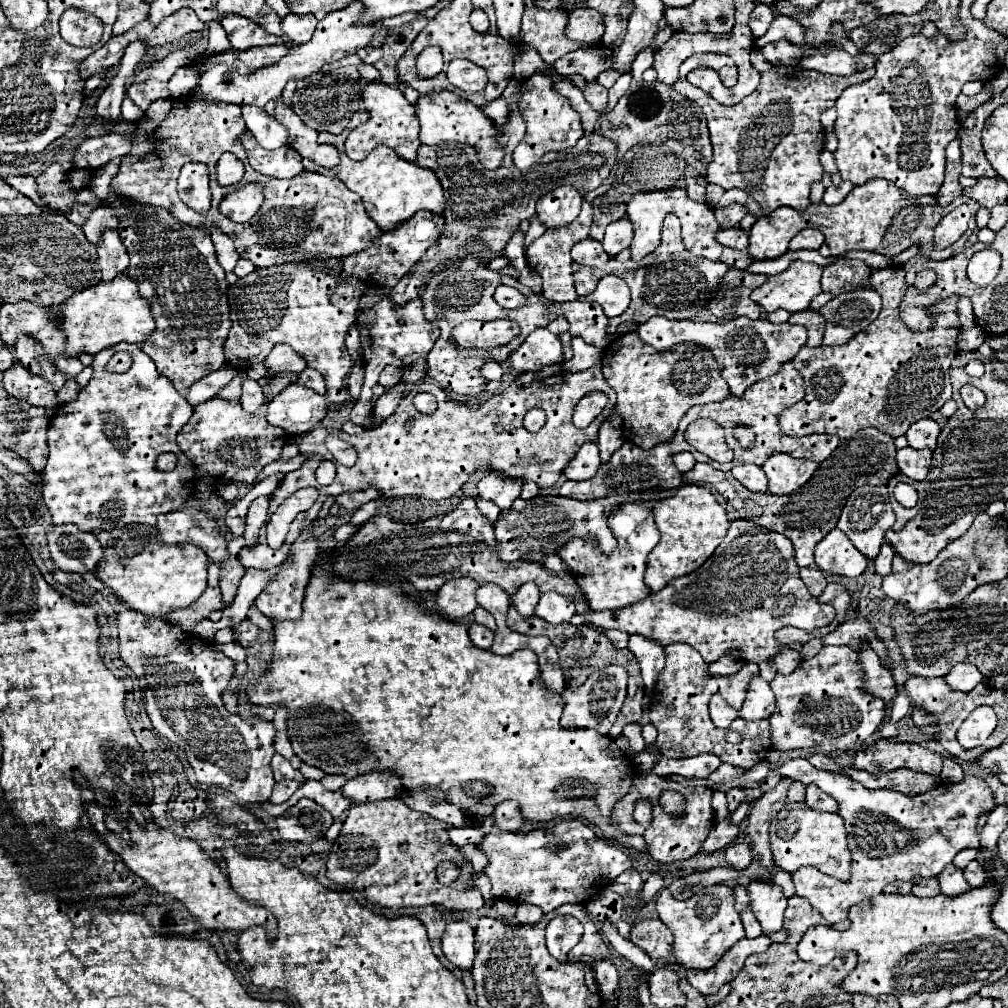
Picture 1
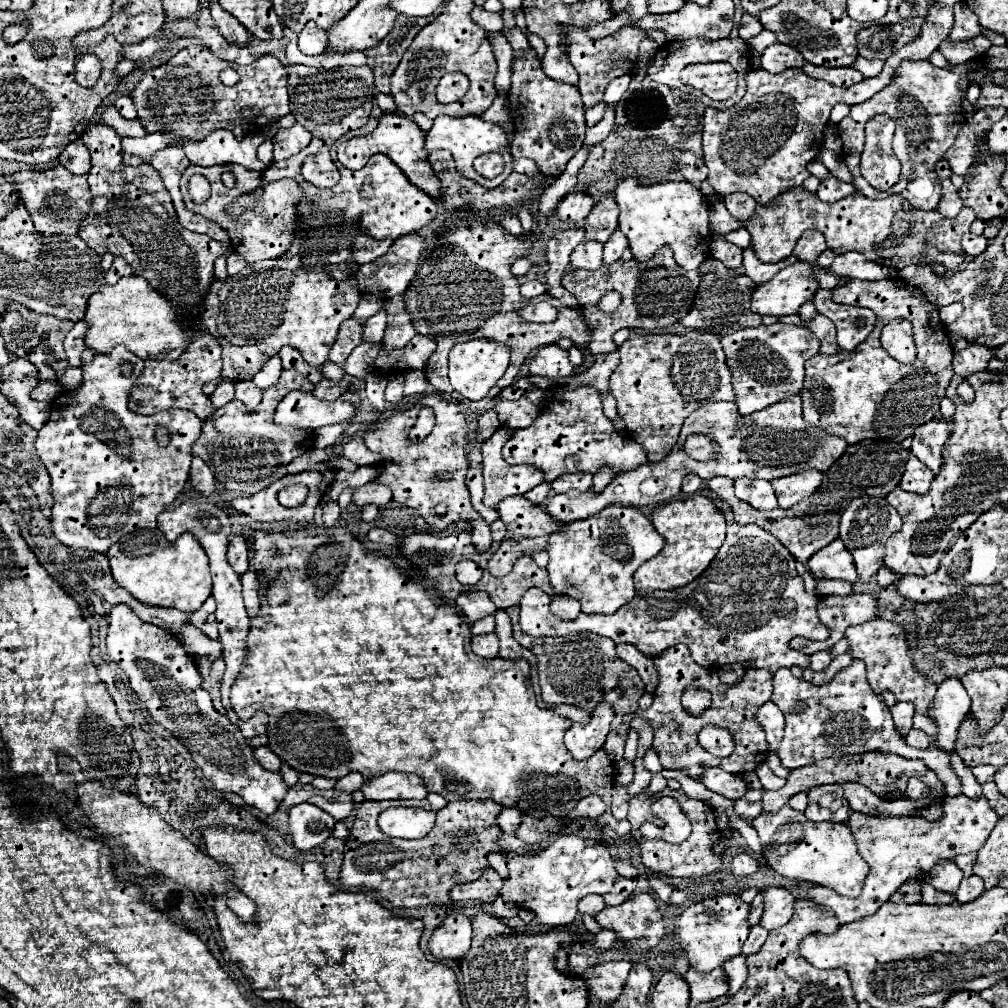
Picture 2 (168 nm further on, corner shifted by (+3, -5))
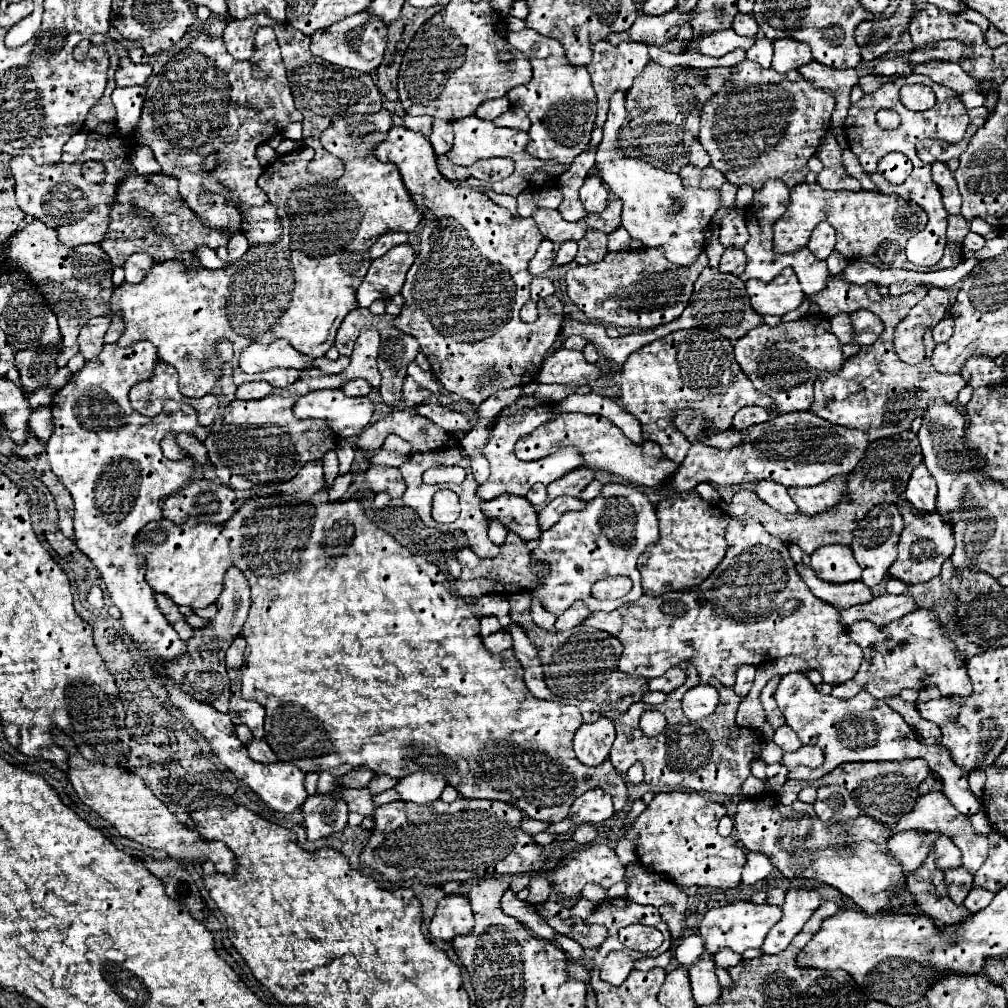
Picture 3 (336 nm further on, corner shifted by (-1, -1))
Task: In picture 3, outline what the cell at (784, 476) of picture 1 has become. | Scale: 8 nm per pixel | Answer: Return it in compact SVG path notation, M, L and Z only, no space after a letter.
M832 476L824 484L806 486L806 488L792 486L788 488L788 494L802 514L816 514L816 512L824 512L832 508L834 504L838 504L844 488L846 488L846 478Z

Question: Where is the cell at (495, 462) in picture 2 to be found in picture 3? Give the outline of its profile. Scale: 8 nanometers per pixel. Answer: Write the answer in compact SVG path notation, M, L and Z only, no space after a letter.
M536 382L532 384L526 384L524 386L524 394L522 398L518 400L520 404L510 404L508 408L504 408L498 416L496 416L496 422L494 422L494 430L490 434L490 440L484 448L484 454L490 462L490 480L486 480L484 484L478 486L478 496L482 500L494 500L496 496L500 494L516 494L516 496L526 496L526 492L536 484L536 482L542 482L542 484L550 484L552 480L558 480L560 476L564 476L566 472L574 470L580 466L580 450L574 447L566 447L563 450L546 456L542 460L532 460L532 462L524 462L524 460L518 460L514 456L514 442L528 434L532 428L540 426L542 422L550 420L552 412L554 412L554 406L550 404L544 404L542 400L536 400L534 398L534 392L536 392Z

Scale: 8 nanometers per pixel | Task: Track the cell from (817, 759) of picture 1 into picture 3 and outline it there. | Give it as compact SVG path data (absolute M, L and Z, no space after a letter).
M942 792L922 794L922 796L916 800L912 812L900 816L898 822L894 822L894 824L884 824L884 828L886 828L890 834L896 834L896 832L900 832L900 830L910 830L910 828L914 828L914 830L938 830L938 832L950 836L950 838L954 840L954 844L956 844L956 846L960 848L960 852L962 852L962 866L964 866L970 874L974 874L974 872L982 866L982 862L986 860L986 854L988 854L988 838L976 834L976 832L972 830L970 822L964 818L964 814L960 814L960 812L948 802L948 798L946 798Z

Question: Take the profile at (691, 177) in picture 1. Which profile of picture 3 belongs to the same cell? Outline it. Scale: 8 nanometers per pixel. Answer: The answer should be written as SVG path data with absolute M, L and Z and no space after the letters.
M698 140L694 144L690 144L688 158L690 158L690 164L694 164L696 168L708 168L710 166L710 156L708 156L708 152L704 152L704 148Z

